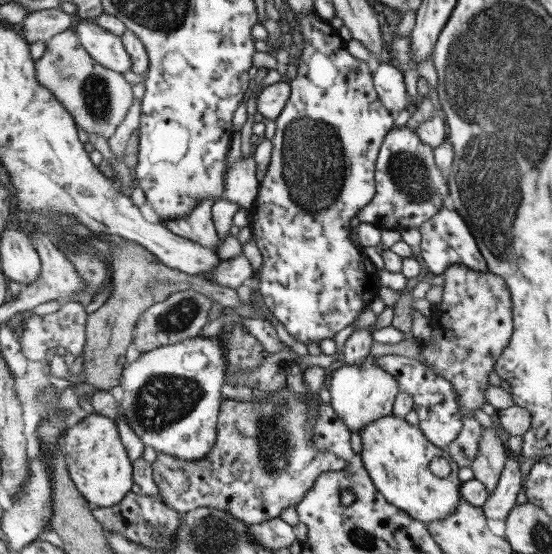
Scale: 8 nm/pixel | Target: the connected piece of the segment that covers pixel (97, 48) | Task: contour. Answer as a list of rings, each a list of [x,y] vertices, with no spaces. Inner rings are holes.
[[[92,20],[80,21],[75,29],[84,48],[100,65],[121,74],[134,70],[134,61],[125,49],[122,37],[105,30]]]

